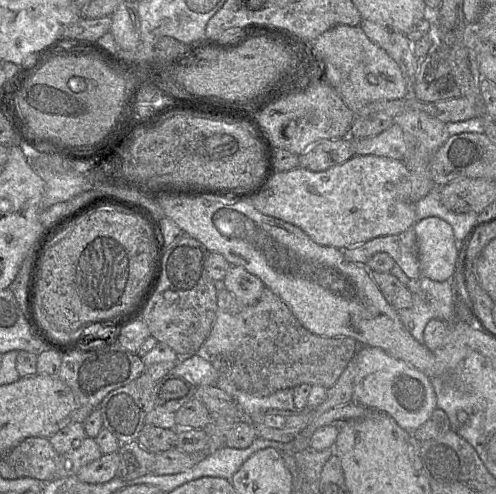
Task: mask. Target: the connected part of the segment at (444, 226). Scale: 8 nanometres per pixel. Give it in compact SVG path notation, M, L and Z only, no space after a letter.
M428 217L416 222L412 230L417 238L421 277L450 281L459 253L452 227L442 219Z

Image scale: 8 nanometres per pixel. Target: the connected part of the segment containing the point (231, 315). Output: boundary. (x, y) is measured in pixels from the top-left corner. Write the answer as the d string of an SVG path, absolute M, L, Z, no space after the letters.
M269 288L254 305L244 305L227 289L217 293L213 328L202 346L202 354L220 367L239 389L257 396L301 384L333 387L354 357L359 344L350 337L321 337L307 330L287 304Z

